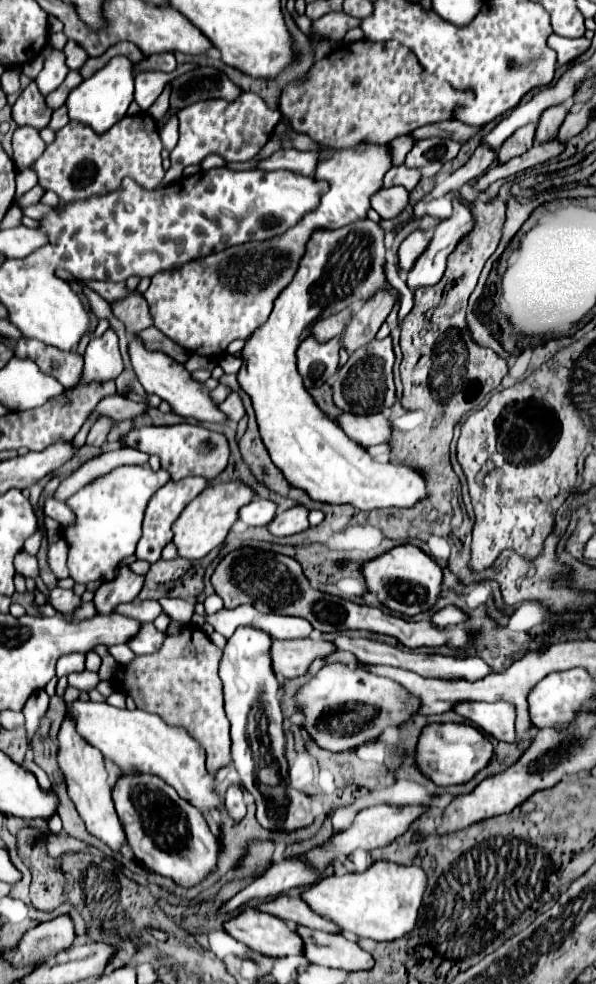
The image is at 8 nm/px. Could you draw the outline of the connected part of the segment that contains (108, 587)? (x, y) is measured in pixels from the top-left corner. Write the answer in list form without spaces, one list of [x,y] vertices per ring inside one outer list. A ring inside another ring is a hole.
[[[121,565],[117,577],[101,583],[101,587],[95,591],[93,603],[97,605],[97,611],[101,615],[107,615],[107,613],[113,613],[115,605],[133,601],[139,595],[143,581],[145,581],[143,575],[131,573],[127,565]]]

